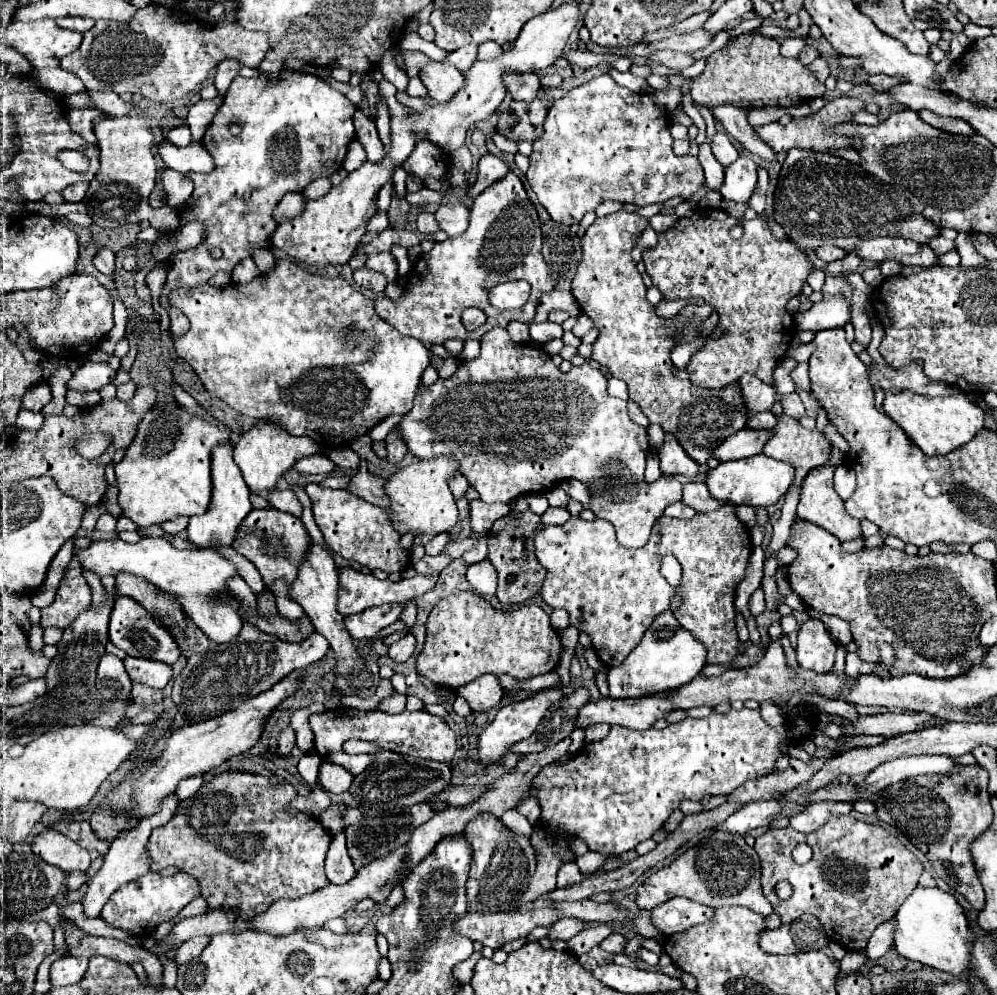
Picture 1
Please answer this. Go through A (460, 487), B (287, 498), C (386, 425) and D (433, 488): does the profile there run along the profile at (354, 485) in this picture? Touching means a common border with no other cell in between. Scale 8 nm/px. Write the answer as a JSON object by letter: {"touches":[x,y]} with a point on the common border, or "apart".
{"A":"apart","B":"apart","C":"apart","D":{"touches":[386,494]}}

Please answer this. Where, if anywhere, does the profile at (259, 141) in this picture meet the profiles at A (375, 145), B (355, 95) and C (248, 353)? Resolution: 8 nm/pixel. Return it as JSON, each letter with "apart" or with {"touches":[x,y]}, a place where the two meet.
{"A":{"touches":[353,123]},"B":{"touches":[339,91]},"C":{"touches":[179,309]}}

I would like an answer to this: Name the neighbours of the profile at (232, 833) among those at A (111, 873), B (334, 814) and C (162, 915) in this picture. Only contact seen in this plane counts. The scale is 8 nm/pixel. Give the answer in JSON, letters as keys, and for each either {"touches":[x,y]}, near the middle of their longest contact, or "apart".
{"A":{"touches":[151,834]},"B":{"touches":[324,827]},"C":{"touches":[193,877]}}

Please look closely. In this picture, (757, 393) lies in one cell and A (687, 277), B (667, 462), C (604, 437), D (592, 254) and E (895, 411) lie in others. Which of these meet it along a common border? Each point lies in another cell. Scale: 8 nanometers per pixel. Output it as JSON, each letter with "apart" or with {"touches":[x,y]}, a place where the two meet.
{"A":{"touches":[757,377]},"B":"apart","C":"apart","D":{"touches":[742,399]},"E":"apart"}

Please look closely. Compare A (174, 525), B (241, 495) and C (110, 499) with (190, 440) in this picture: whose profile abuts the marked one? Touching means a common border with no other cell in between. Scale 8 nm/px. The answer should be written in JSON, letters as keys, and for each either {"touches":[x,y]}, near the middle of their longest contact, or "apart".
{"A":{"touches":[173,518]},"B":{"touches":[211,480]},"C":{"touches":[117,500]}}

